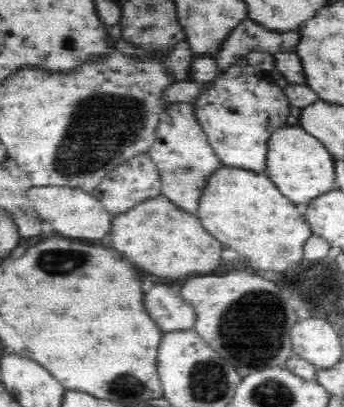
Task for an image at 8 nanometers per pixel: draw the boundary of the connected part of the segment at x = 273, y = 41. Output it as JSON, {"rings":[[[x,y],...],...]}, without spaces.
{"rings":[[[249,18],[235,26],[229,38],[223,42],[218,52],[217,69],[227,72],[235,66],[237,58],[247,56],[249,52],[269,52],[273,54],[294,53],[300,43],[300,31],[272,31],[251,22]]]}

